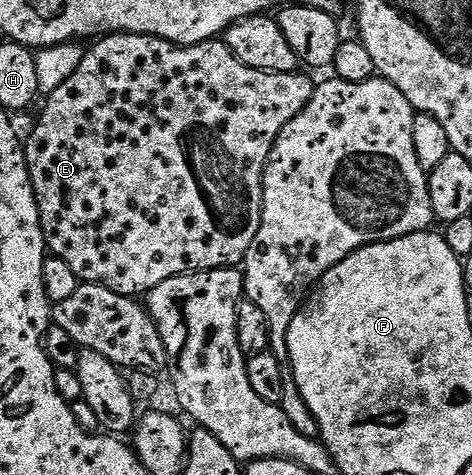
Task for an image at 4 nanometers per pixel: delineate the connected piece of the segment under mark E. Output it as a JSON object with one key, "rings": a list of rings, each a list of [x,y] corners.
{"rings":[[[106,34],[98,42],[91,52],[89,49],[83,55],[78,70],[67,78],[64,86],[49,93],[47,116],[35,126],[30,141],[27,139],[24,144],[47,249],[68,262],[79,281],[99,284],[121,296],[135,298],[145,297],[147,292],[160,286],[160,282],[168,282],[168,278],[241,265],[262,225],[262,187],[274,143],[288,122],[299,116],[314,97],[315,81],[298,72],[261,72],[244,66],[222,42],[183,46],[161,40],[159,36],[133,34]]]}

